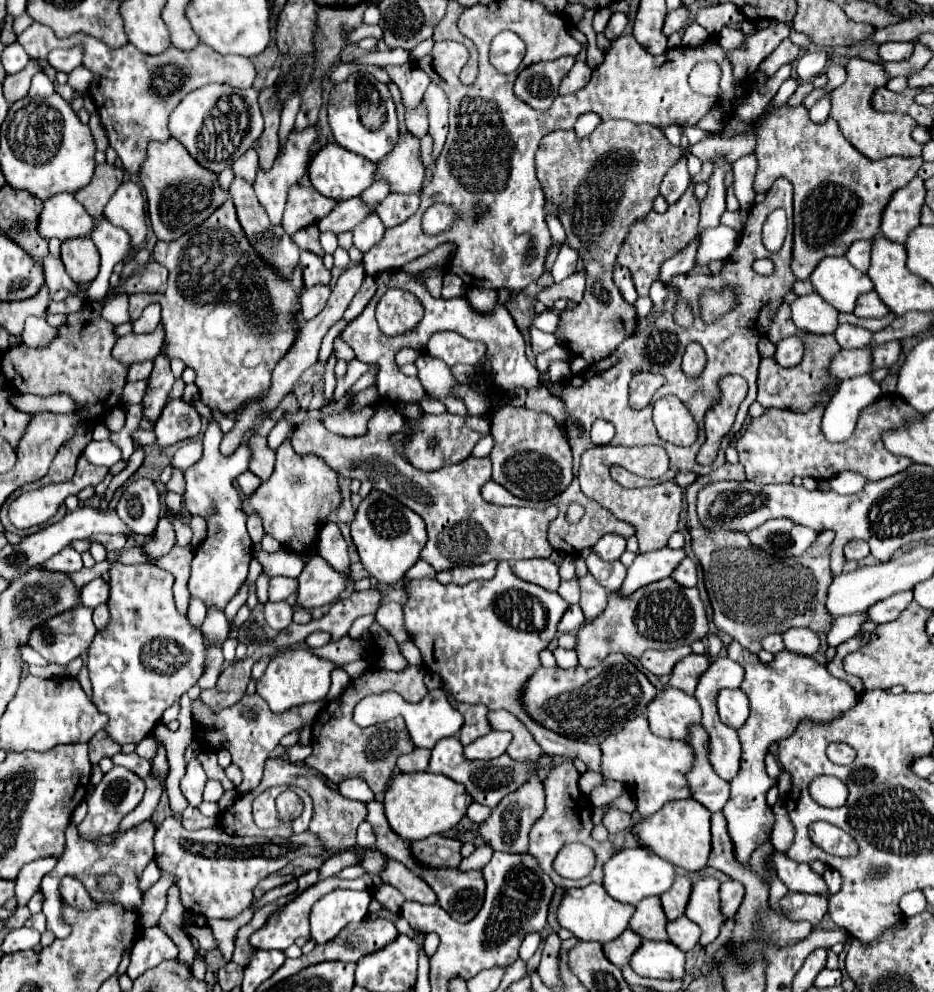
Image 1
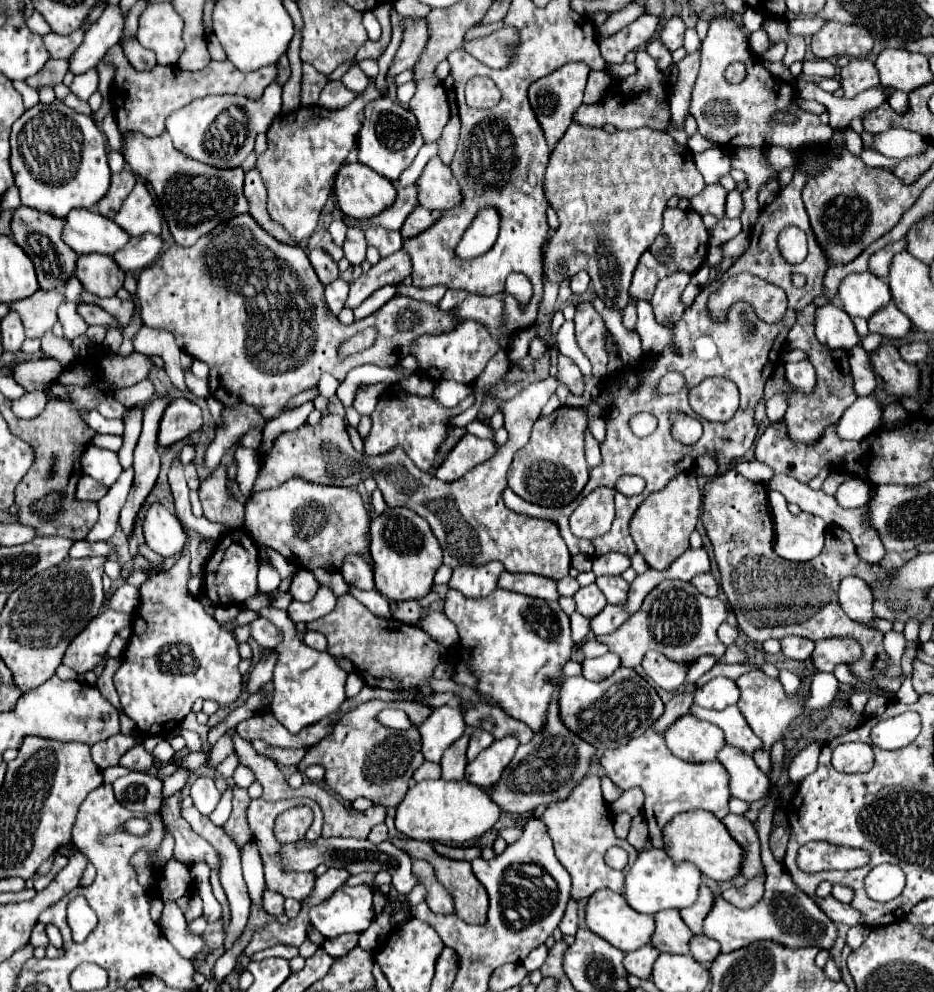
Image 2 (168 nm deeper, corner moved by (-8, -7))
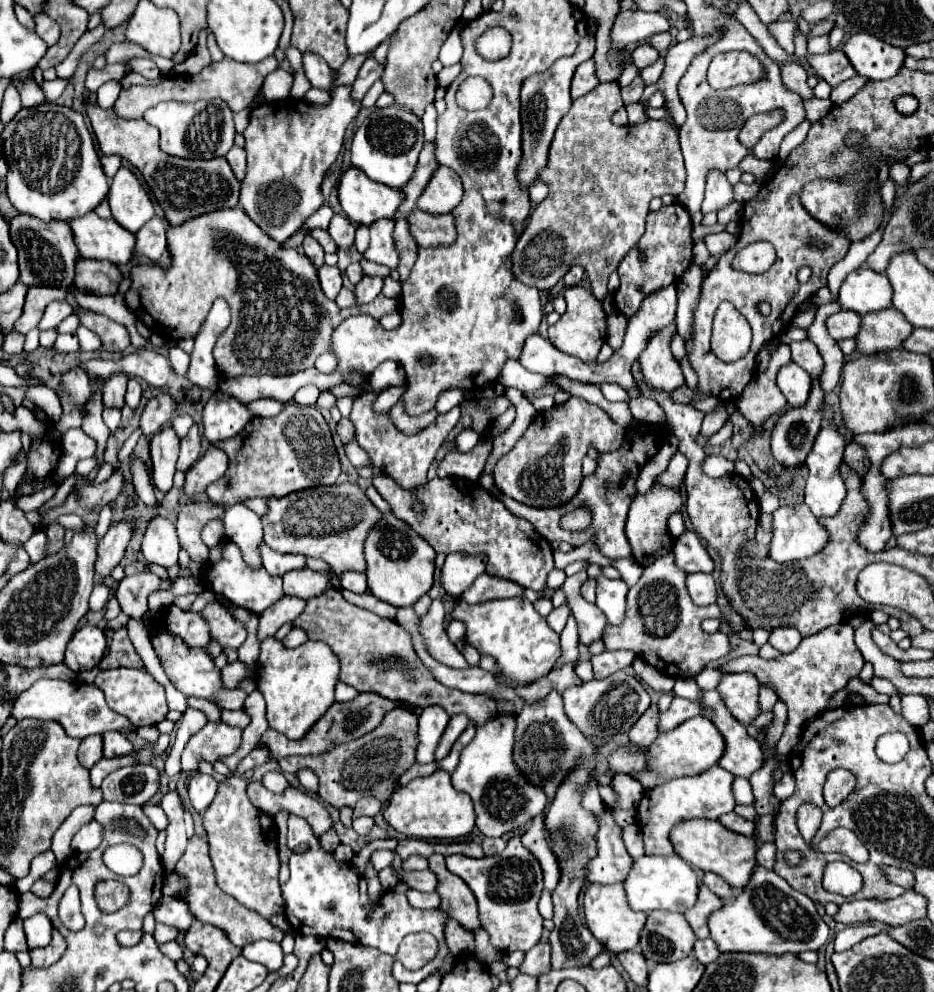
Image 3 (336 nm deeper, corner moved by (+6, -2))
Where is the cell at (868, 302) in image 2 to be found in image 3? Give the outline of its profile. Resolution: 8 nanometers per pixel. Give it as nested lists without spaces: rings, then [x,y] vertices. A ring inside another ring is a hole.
[[[862,264],[844,278],[838,302],[842,308],[860,316],[884,310],[892,306],[892,286],[888,286],[888,278],[884,278],[884,274],[878,274]]]

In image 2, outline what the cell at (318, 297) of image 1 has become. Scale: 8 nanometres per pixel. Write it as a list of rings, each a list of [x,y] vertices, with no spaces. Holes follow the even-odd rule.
[[[336,279],[334,283],[328,283],[326,285],[326,303],[328,303],[328,309],[338,315],[344,307],[344,301],[346,301],[346,295],[350,291],[350,283],[346,283],[344,279]]]

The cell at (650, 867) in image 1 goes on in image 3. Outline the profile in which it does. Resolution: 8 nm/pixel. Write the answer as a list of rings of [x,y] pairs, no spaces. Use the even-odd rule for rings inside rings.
[[[676,854],[672,856],[640,856],[632,862],[628,876],[624,878],[624,892],[628,906],[632,910],[642,910],[650,914],[652,910],[670,910],[684,912],[696,902],[698,894],[698,876],[696,872]]]

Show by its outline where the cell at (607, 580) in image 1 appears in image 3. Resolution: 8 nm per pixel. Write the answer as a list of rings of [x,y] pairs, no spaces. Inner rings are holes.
[[[600,574],[596,578],[596,606],[606,614],[608,624],[620,624],[624,620],[624,602],[628,586],[624,580],[606,578]]]

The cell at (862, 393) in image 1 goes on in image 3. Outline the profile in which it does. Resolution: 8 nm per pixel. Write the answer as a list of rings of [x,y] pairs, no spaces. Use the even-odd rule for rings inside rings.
[[[824,420],[824,426],[820,428],[820,432],[816,436],[814,448],[806,458],[806,466],[808,466],[810,474],[806,480],[804,502],[816,516],[834,516],[846,498],[846,486],[838,474],[838,464],[844,458],[844,448],[846,448],[846,440],[840,436],[838,428],[830,420]]]

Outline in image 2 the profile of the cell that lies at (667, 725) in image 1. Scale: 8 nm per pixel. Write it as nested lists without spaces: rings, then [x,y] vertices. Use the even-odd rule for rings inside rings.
[[[684,715],[678,723],[670,725],[664,733],[668,749],[690,763],[708,763],[718,761],[718,751],[726,745],[722,731],[702,719]]]

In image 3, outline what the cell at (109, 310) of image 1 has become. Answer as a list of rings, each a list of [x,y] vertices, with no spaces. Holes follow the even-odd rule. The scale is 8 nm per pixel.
[[[70,314],[56,330],[58,330],[58,334],[66,334],[66,332],[70,332],[70,334],[74,334],[76,330],[78,330],[78,326],[80,326],[80,322],[78,322],[78,318],[76,318],[76,314]]]

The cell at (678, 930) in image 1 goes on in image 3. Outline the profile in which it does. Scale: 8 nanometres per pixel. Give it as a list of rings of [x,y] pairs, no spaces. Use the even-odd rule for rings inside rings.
[[[706,938],[706,940],[696,940],[694,944],[694,956],[700,960],[700,964],[708,964],[708,962],[714,962],[720,952],[716,950],[716,942],[712,942],[712,938]]]

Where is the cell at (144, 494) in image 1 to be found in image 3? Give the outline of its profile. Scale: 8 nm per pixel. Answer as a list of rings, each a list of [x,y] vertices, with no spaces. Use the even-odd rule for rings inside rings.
[[[154,516],[146,524],[146,532],[142,538],[142,554],[146,562],[168,568],[178,562],[178,552],[180,552],[180,544],[174,524],[168,518]]]

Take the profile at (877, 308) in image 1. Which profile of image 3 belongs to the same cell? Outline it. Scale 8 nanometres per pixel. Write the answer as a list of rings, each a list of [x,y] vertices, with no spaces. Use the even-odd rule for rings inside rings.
[[[896,308],[870,312],[862,316],[860,332],[856,336],[858,350],[864,354],[874,354],[900,348],[900,344],[904,342],[904,338],[908,338],[912,330],[914,328]]]

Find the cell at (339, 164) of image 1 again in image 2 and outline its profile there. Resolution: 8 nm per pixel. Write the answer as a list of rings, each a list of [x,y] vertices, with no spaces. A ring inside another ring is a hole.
[[[362,163],[344,165],[334,183],[342,213],[356,219],[370,219],[386,211],[396,199],[396,187]]]

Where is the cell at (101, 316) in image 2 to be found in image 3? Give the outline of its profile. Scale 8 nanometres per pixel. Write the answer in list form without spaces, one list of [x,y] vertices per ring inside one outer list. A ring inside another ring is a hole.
[[[76,310],[76,314],[78,314],[82,326],[86,326],[88,330],[96,332],[102,338],[102,346],[106,350],[122,352],[130,344],[130,336],[128,336],[126,326],[122,326],[102,314],[90,312],[90,310]]]

